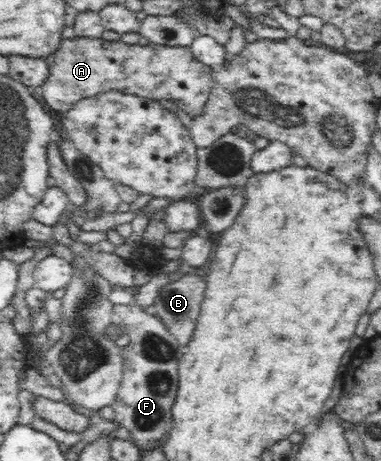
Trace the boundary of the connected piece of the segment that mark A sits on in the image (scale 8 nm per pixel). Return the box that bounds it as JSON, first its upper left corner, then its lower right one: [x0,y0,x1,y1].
[41,37,217,120]

